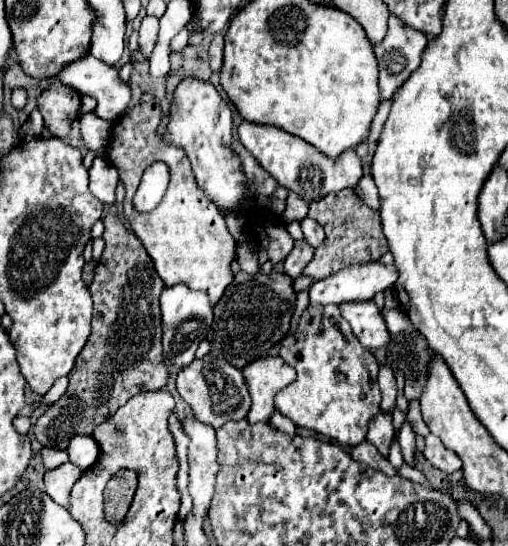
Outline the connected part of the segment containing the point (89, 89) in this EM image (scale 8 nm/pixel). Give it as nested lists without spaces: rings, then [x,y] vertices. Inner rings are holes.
[[[85,55],[77,61],[73,61],[71,65],[65,65],[63,71],[59,71],[59,75],[53,75],[53,77],[45,77],[45,79],[39,79],[39,89],[45,91],[49,89],[55,81],[61,81],[63,85],[69,85],[73,89],[77,89],[79,93],[83,95],[91,95],[97,99],[97,115],[101,115],[101,119],[119,119],[121,115],[127,113],[129,109],[129,101],[131,101],[131,85],[121,81],[119,77],[119,69],[117,67],[109,67],[105,63],[101,63],[99,59],[95,59],[93,55]]]

